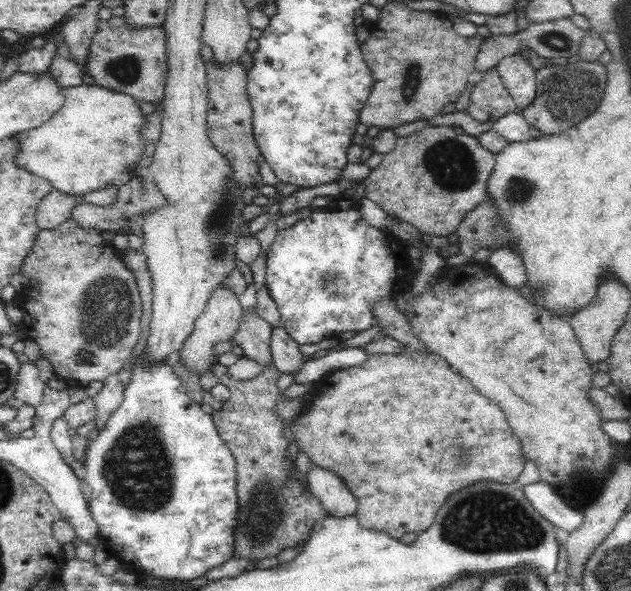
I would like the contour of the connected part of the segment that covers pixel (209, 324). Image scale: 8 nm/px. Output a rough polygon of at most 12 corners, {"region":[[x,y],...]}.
{"region":[[213,290],[175,353],[199,376],[218,363],[214,347],[239,328],[239,299]]}

